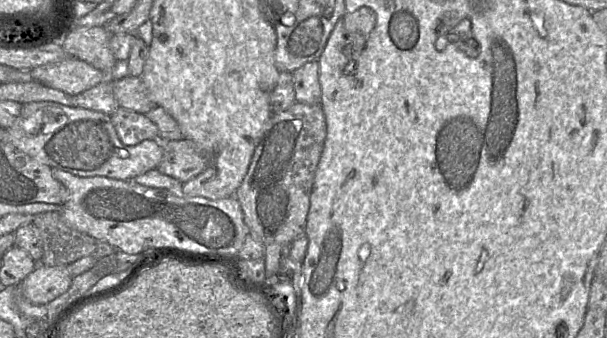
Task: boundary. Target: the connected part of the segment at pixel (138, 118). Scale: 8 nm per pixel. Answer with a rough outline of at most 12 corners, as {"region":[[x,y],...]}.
{"region":[[120,107],[110,117],[120,141],[159,140],[145,114]]}

